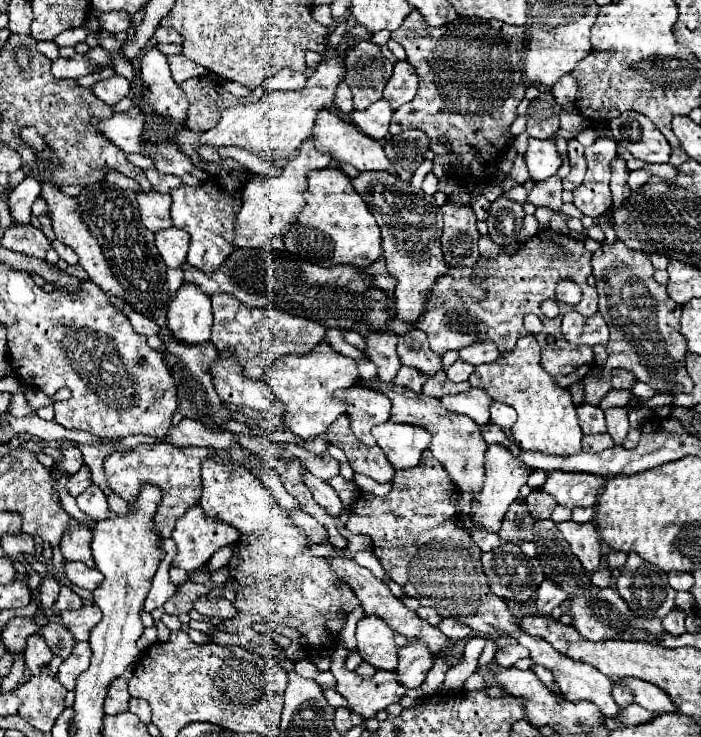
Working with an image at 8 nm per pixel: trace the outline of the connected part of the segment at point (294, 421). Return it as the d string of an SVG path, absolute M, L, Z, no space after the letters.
M328 342L316 344L304 356L282 356L278 358L268 372L264 374L264 382L272 388L272 392L284 402L284 426L296 436L308 440L326 432L328 426L346 412L344 400L336 398L334 392L338 388L348 388L360 384L360 374L356 362L340 352L336 352Z

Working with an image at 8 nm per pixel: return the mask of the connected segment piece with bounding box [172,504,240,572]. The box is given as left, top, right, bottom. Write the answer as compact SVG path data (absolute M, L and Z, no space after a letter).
M190 506L188 512L176 522L176 530L172 532L178 546L178 554L172 564L192 572L204 566L218 548L234 544L238 536L240 532L232 530L228 522L216 522L216 518L210 520L202 512L202 506Z

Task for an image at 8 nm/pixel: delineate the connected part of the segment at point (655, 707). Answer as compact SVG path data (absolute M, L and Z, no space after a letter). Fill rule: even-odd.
M620 678L616 680L616 684L628 686L628 690L634 692L634 702L650 712L676 712L676 706L668 698L668 694L664 694L664 690L652 686L650 682L638 678Z

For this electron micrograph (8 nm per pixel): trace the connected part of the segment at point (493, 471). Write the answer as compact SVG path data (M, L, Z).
M488 444L488 450L486 450L486 480L484 480L484 488L482 492L474 498L474 504L472 504L472 518L478 526L490 530L490 532L498 532L500 530L500 524L502 524L502 518L508 510L508 506L518 498L518 490L520 486L526 484L530 476L530 470L526 464L518 462L510 448L502 446L502 444Z

